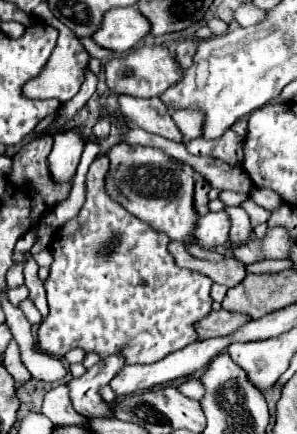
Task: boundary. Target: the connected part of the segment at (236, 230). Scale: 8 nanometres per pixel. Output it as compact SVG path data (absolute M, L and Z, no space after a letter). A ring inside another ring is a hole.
M240 206L224 208L224 212L230 218L230 242L232 244L244 244L250 238L250 234L252 234L248 214Z

